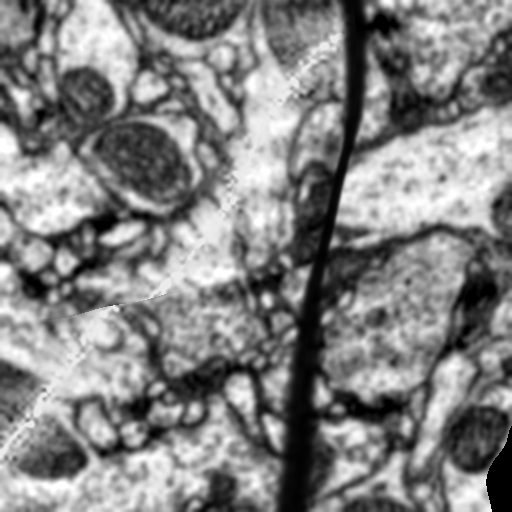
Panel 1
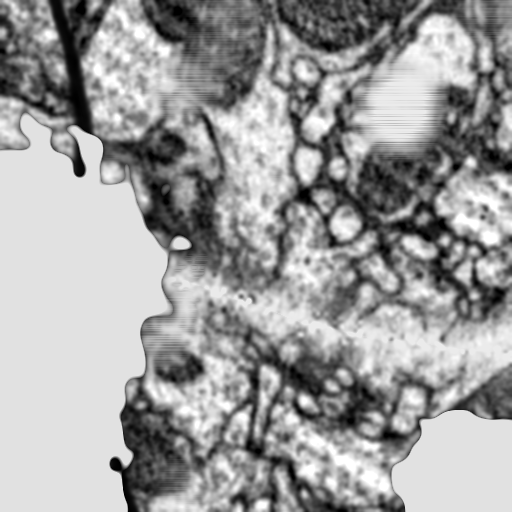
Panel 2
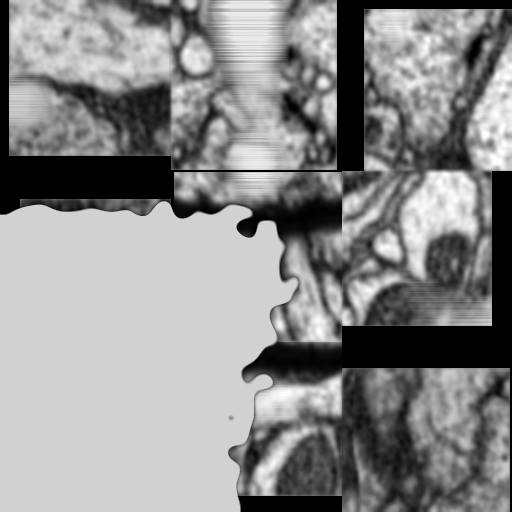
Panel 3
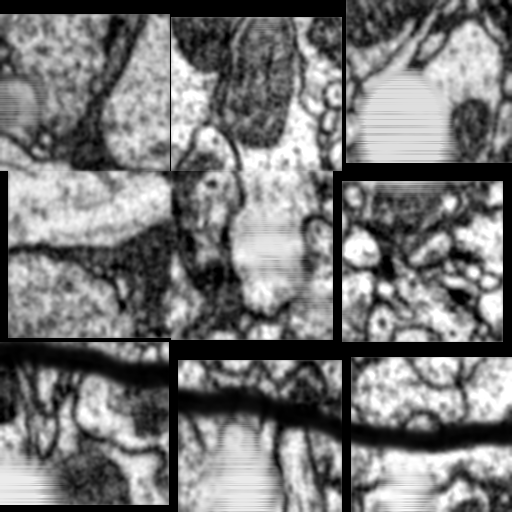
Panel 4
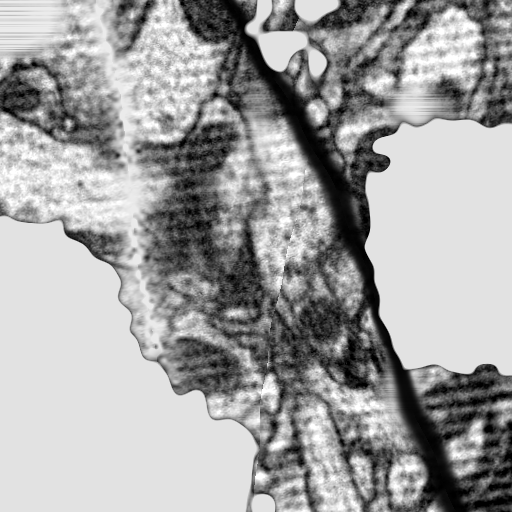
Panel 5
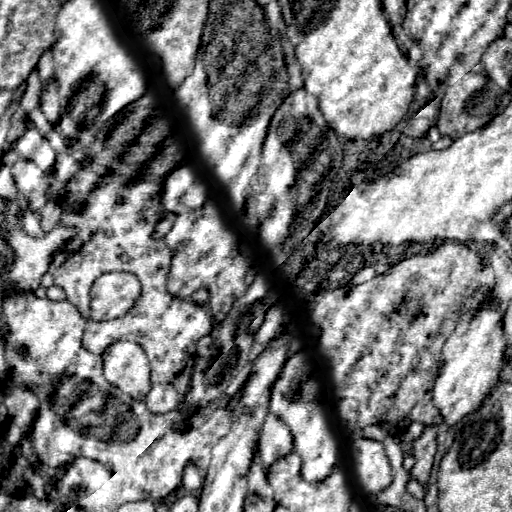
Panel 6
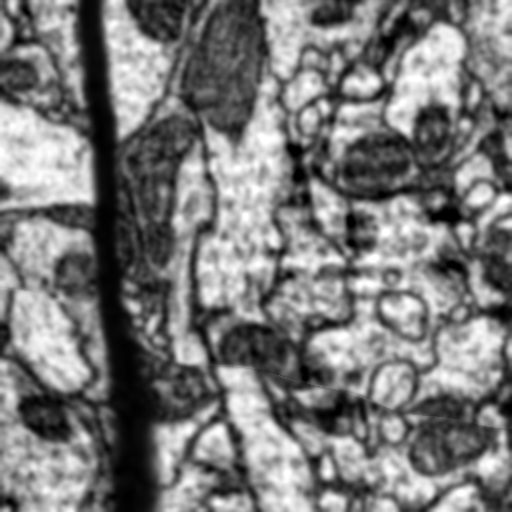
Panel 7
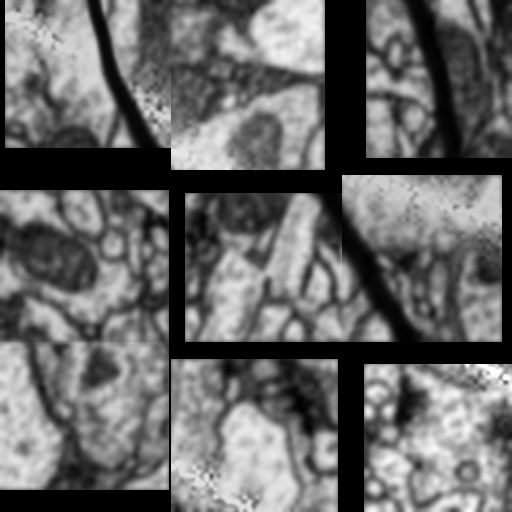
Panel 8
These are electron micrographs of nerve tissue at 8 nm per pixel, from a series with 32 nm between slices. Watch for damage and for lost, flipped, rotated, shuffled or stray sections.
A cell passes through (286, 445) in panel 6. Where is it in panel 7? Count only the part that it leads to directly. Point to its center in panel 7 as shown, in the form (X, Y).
(214, 446)

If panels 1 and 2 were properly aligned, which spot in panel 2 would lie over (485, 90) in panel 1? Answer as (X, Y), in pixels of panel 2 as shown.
(17, 81)

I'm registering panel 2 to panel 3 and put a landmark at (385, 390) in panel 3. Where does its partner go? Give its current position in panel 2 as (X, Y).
(189, 195)

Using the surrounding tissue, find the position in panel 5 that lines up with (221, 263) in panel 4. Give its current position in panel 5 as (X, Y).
(241, 249)

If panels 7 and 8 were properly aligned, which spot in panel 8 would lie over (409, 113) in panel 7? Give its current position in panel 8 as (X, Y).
(271, 493)

